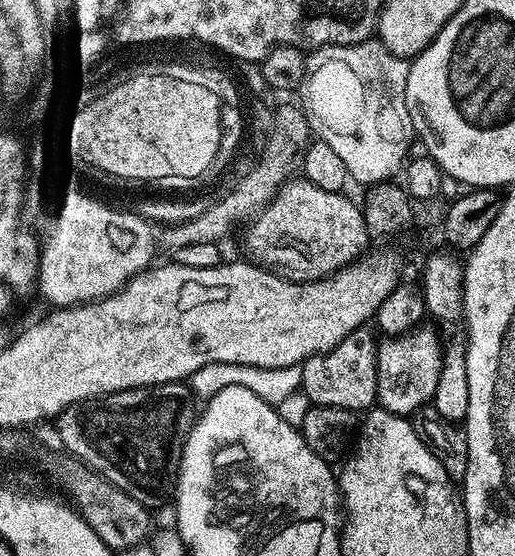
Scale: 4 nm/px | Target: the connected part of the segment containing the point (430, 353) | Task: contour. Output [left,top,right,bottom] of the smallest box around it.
[375,327,445,415]

